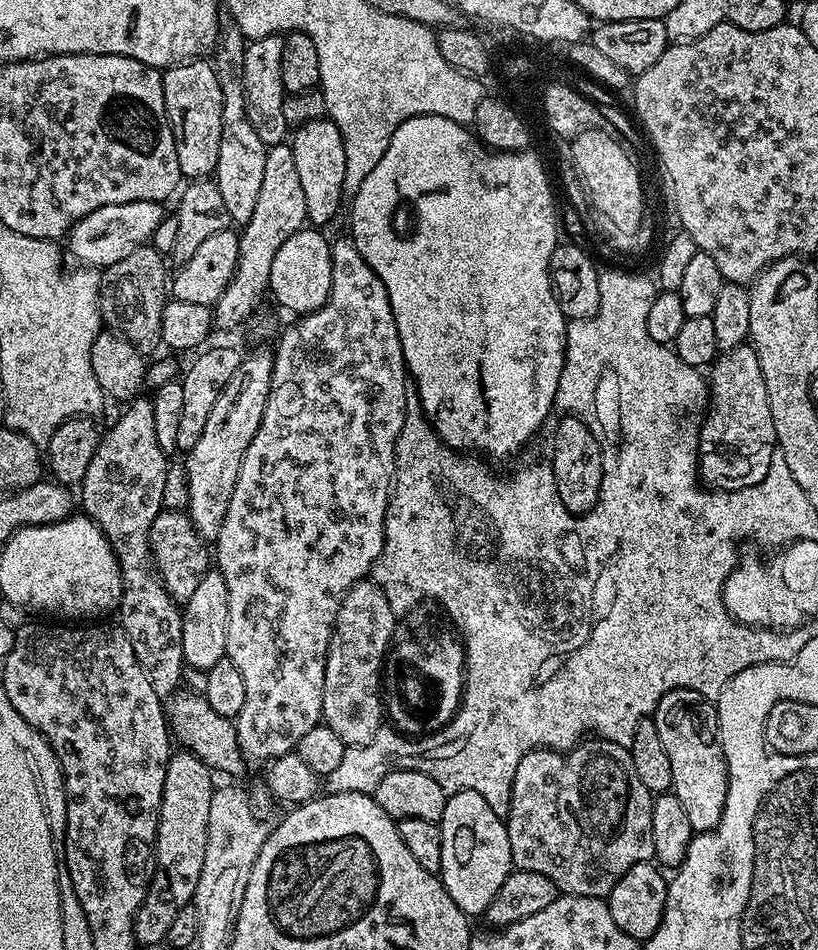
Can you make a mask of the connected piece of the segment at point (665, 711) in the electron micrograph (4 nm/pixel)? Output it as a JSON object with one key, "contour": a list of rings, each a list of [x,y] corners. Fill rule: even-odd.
{"contour":[[[675,688],[660,699],[654,723],[670,757],[671,791],[682,802],[693,833],[711,833],[724,817],[728,797],[728,762],[720,745],[720,719],[715,703],[689,688]]]}

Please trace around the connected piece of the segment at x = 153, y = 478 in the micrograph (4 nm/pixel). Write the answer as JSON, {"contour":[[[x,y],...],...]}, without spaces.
{"contour":[[[137,398],[125,408],[128,409],[117,418],[116,425],[103,433],[94,458],[90,458],[90,466],[78,488],[78,500],[84,503],[83,515],[100,527],[120,564],[125,585],[120,593],[118,627],[126,634],[156,693],[168,698],[177,691],[180,671],[186,668],[180,625],[182,612],[150,569],[146,543],[154,518],[165,507],[169,457],[158,446],[151,399]]]}

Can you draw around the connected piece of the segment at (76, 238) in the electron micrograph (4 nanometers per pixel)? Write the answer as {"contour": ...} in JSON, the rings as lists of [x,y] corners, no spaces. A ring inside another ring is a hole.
{"contour":[[[154,200],[102,206],[84,216],[72,228],[72,250],[80,262],[100,270],[110,267],[114,262],[122,262],[126,254],[134,254],[134,250],[145,247],[151,241],[154,230],[158,230],[158,226],[165,220],[164,207],[163,203]]]}

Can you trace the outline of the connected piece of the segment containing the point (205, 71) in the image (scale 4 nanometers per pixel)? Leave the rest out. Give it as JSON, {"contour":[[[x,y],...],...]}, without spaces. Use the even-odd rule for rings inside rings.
{"contour":[[[197,58],[187,64],[172,65],[163,73],[163,78],[168,121],[178,150],[181,177],[188,182],[203,181],[215,173],[222,145],[224,98],[216,69],[207,59]]]}

